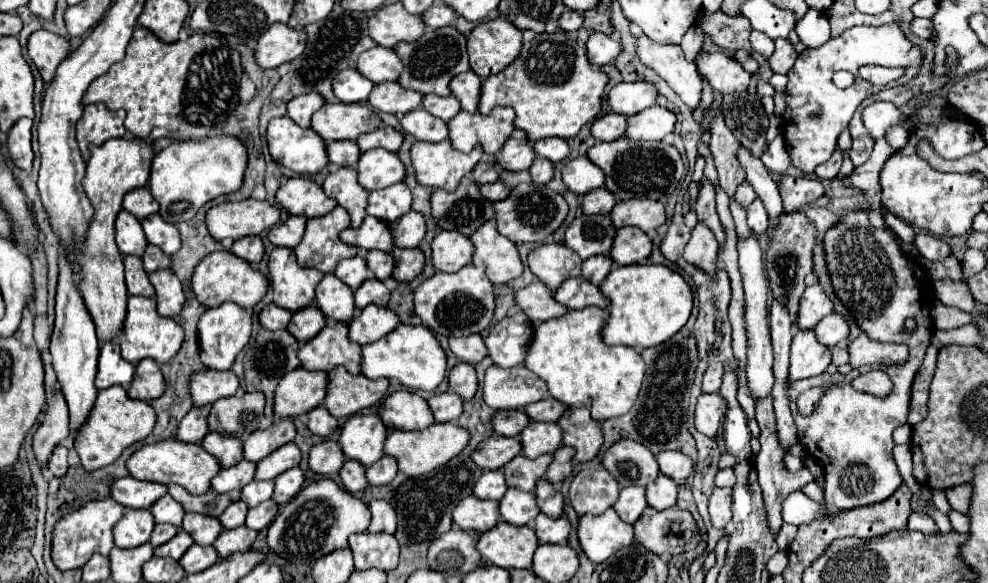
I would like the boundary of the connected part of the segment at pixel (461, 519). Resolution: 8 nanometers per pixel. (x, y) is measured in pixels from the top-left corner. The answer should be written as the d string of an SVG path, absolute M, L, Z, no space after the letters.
M474 495L464 497L452 511L452 521L456 527L478 533L492 529L498 523L498 517L500 513L496 501L480 501Z

